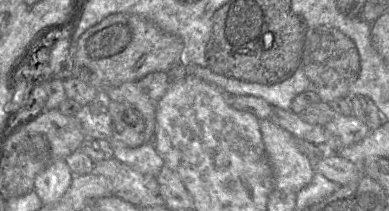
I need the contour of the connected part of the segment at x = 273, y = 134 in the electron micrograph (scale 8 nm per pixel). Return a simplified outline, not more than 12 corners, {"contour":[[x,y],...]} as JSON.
{"contour":[[269,119],[260,132],[274,187],[297,193],[315,174],[296,138]]}

